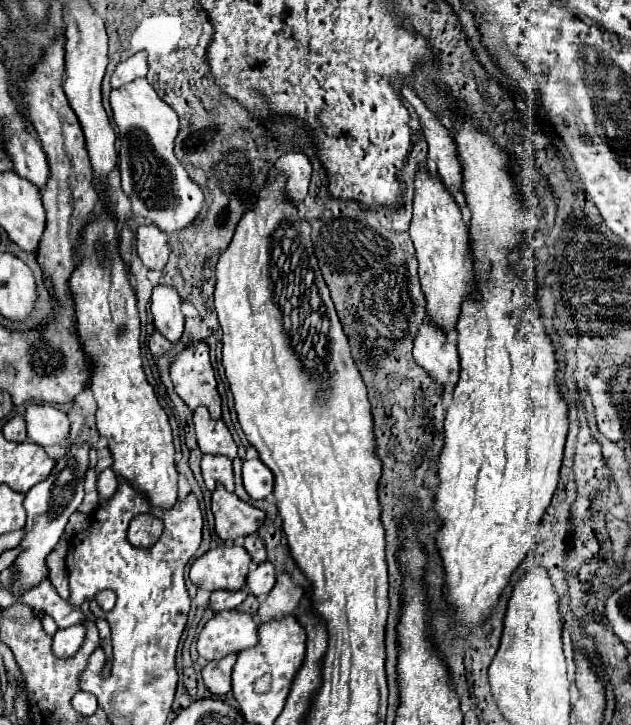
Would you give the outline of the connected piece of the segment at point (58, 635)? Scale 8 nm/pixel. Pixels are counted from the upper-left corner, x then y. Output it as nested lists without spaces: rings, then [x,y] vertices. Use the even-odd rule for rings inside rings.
[[[81,624],[57,630],[53,636],[53,654],[59,658],[71,658],[83,644],[85,628]]]

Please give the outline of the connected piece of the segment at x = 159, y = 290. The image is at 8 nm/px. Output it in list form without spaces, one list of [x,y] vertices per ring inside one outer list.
[[[157,284],[151,296],[151,312],[157,330],[177,342],[183,332],[183,314],[181,314],[181,298],[173,286]]]

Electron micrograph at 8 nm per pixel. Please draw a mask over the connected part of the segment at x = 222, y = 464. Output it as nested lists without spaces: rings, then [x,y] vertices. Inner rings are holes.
[[[203,454],[203,458],[201,458],[201,470],[203,470],[205,486],[209,490],[213,490],[217,482],[221,482],[229,492],[233,492],[233,466],[231,466],[229,458]]]

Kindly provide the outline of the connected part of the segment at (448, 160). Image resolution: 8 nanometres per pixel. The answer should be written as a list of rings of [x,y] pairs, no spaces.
[[[401,88],[403,96],[413,104],[421,118],[421,128],[425,134],[425,140],[429,144],[429,160],[437,168],[439,180],[445,184],[445,188],[453,194],[453,198],[459,198],[461,194],[461,164],[457,160],[457,146],[453,138],[449,136],[447,128],[441,126],[441,122],[431,114],[431,110],[423,104],[419,96],[411,88]]]

